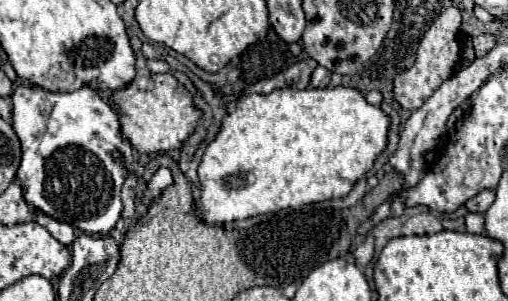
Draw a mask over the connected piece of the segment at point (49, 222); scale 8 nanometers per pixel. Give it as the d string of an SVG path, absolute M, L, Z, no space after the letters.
M39 210L35 212L35 222L39 222L41 226L45 226L45 228L49 230L49 234L51 234L53 238L57 238L57 240L59 240L61 244L65 244L65 246L69 246L69 244L73 242L73 238L75 238L73 228L71 228L67 222L55 220L55 218L39 212Z

